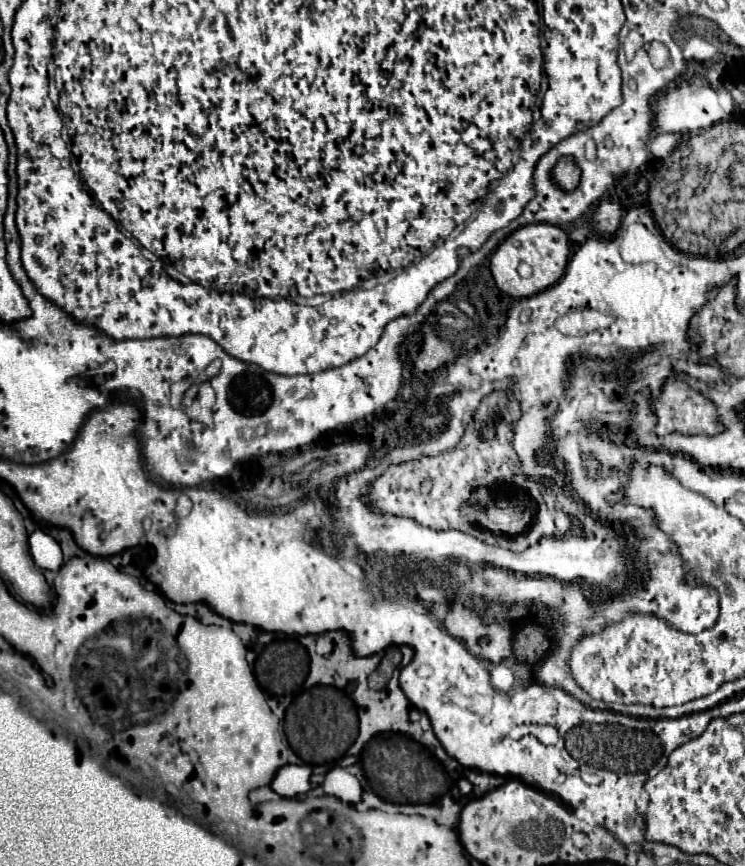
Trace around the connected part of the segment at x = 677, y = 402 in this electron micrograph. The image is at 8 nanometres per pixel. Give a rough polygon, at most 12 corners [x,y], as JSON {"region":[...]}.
{"region":[[671,378],[653,404],[655,432],[723,430],[711,400]]}

